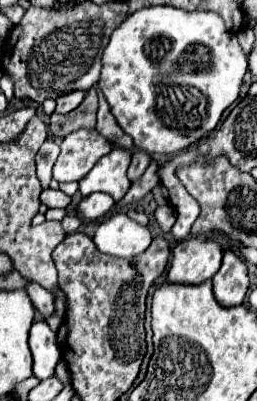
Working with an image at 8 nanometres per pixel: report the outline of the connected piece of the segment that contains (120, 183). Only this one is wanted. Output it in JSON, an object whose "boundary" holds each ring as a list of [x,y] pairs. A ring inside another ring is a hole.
{"boundary":[[[115,147],[107,157],[101,157],[91,173],[79,181],[81,195],[89,195],[95,191],[109,193],[115,201],[119,201],[131,187],[127,179],[127,169],[131,163],[131,151]]]}

